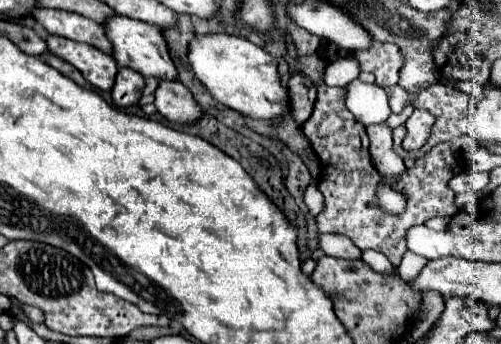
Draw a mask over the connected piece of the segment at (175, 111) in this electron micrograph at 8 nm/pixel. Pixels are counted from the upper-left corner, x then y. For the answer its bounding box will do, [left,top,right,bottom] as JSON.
[155,81,203,123]

